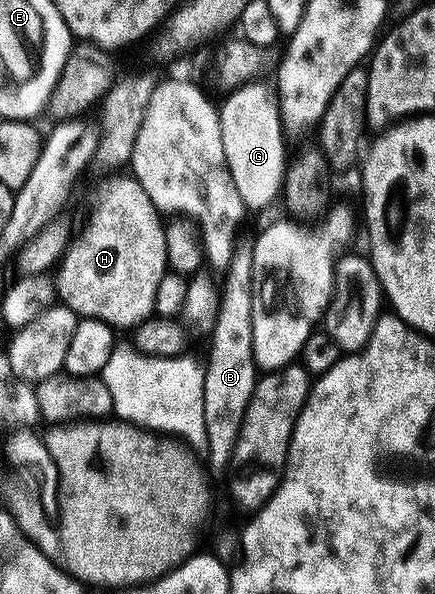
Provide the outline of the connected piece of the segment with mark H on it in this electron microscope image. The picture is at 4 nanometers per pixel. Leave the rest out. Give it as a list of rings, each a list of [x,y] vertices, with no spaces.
[[[110,174],[98,184],[98,197],[86,229],[69,241],[53,277],[57,299],[80,318],[99,320],[115,330],[133,329],[154,312],[156,286],[168,271],[163,217],[133,175]]]

